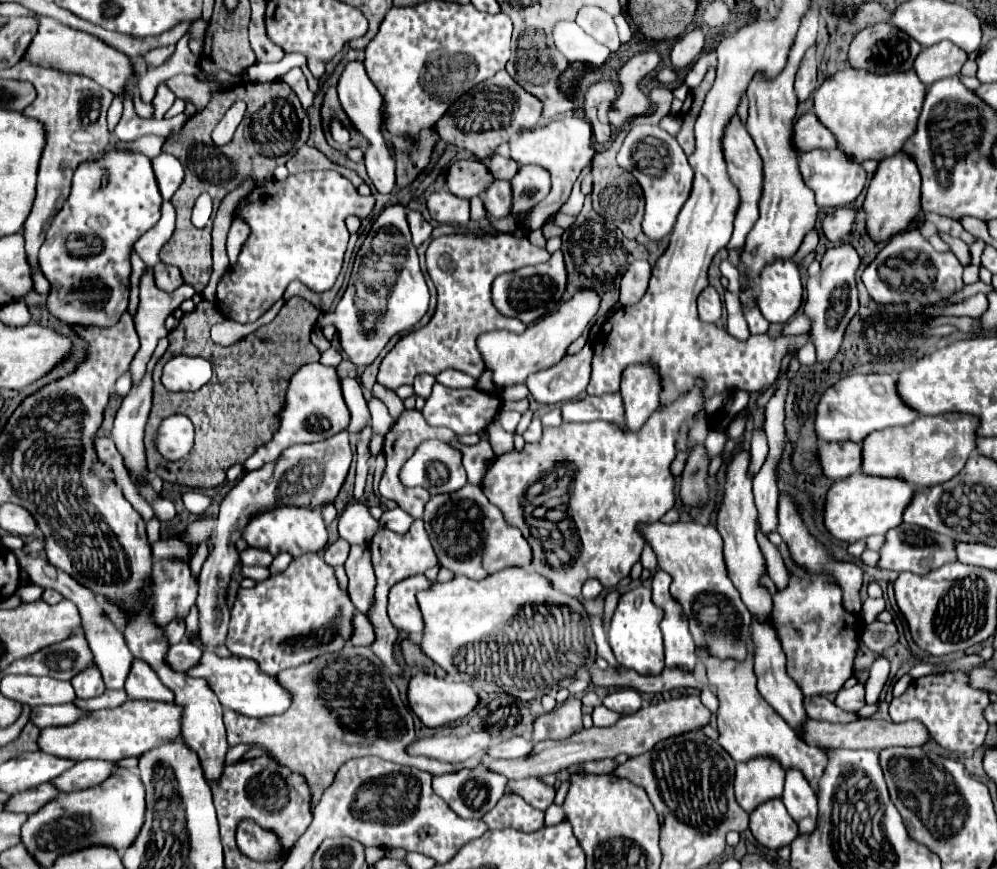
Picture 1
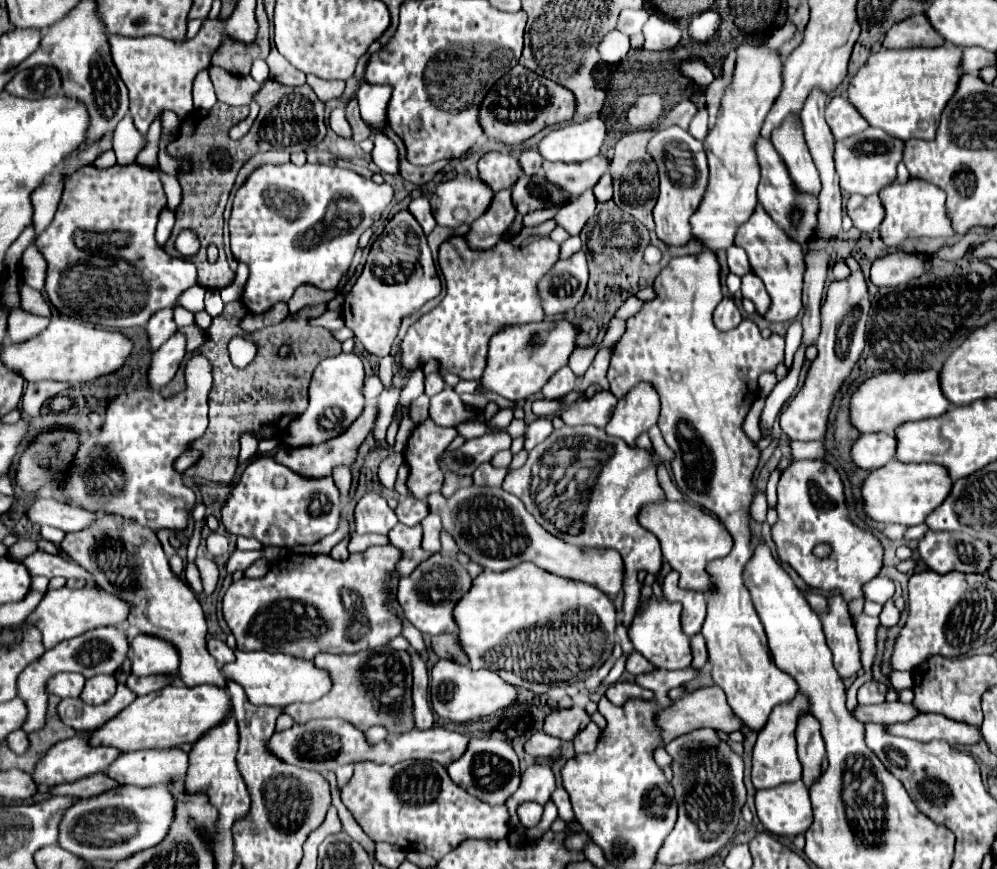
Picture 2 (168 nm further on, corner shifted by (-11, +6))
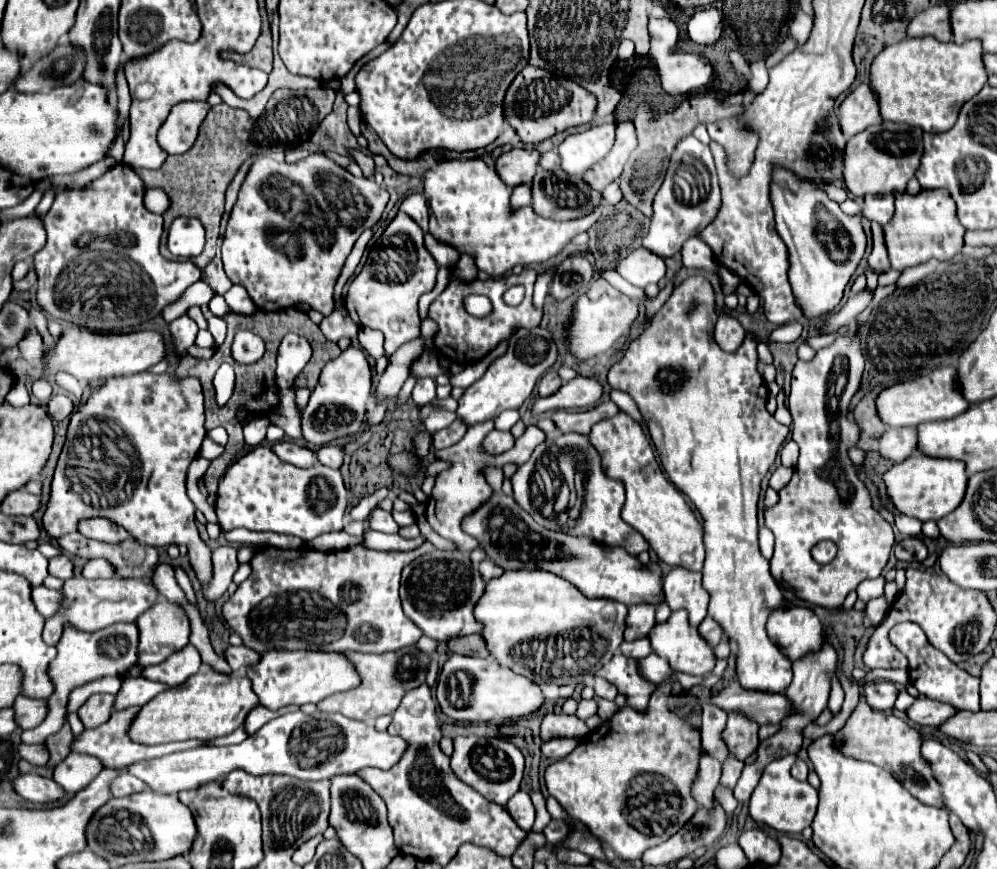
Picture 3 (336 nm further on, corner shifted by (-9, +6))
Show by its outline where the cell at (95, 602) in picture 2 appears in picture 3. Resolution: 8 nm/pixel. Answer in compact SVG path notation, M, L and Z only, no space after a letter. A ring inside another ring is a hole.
M74 576L64 582L62 586L62 602L58 612L46 620L44 626L44 642L54 646L62 636L66 624L82 630L82 632L96 632L116 622L136 622L142 612L146 612L158 598L158 590L144 582L144 580L86 580L82 576Z

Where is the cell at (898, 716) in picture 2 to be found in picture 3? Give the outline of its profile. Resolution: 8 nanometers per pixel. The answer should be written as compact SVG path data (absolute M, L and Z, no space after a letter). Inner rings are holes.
M918 698L908 710L906 716L920 726L938 726L946 722L946 718L954 716L956 708L950 708L948 704L930 700L930 698Z

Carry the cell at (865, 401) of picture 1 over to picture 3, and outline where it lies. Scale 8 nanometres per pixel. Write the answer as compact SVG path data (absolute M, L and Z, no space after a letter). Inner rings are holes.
M936 368L926 376L918 376L914 380L906 380L900 384L894 384L890 388L884 388L876 396L876 414L878 418L892 428L912 426L916 428L922 422L934 422L934 420L948 420L958 416L962 410L968 408L966 400L962 400L962 394L958 392L958 384L954 384L956 368Z

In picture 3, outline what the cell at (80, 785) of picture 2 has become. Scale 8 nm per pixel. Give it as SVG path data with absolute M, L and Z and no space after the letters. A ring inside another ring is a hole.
M120 772L120 774L112 780L112 784L110 784L110 792L112 792L112 796L116 796L116 798L120 798L120 796L130 796L130 794L142 792L142 790L146 790L146 784L142 784L142 780L130 776L128 772Z

